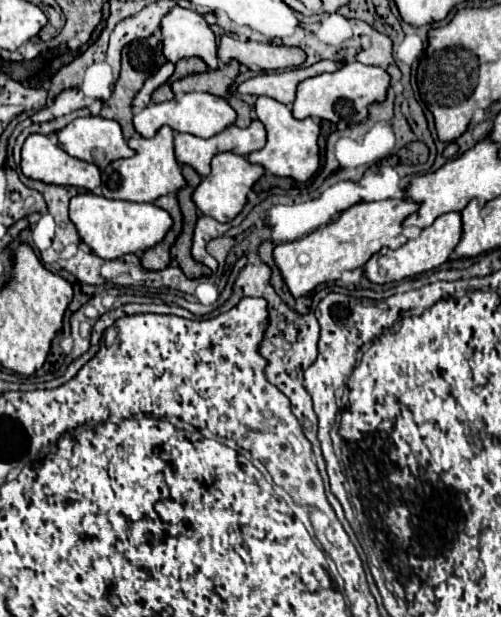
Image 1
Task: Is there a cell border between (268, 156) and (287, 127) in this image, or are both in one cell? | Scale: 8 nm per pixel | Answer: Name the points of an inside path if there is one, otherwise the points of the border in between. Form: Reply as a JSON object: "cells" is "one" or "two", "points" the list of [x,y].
{"cells":"one","points":[[284,145]]}

